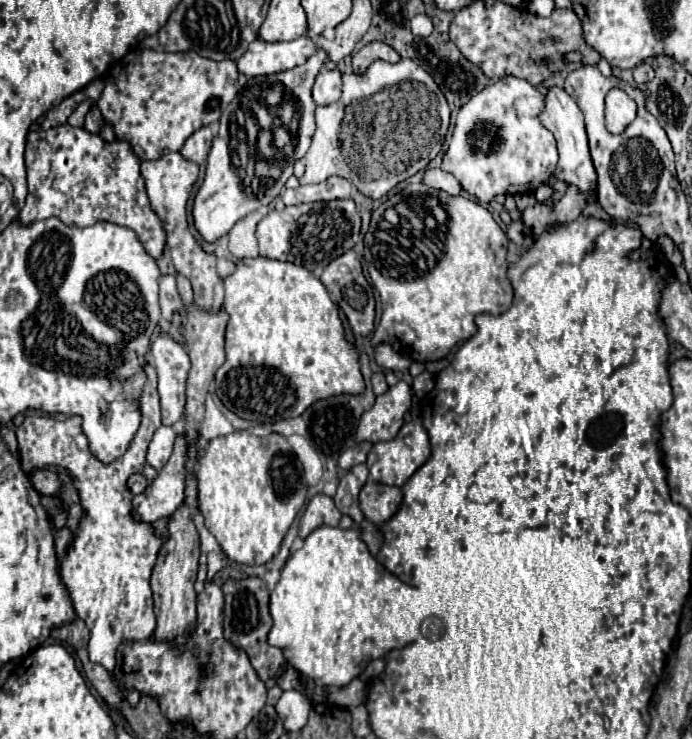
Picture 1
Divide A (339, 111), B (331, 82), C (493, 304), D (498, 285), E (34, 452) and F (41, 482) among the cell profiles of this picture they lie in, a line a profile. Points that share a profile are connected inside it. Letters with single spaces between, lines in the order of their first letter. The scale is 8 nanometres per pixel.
A
B
C D
E
F

